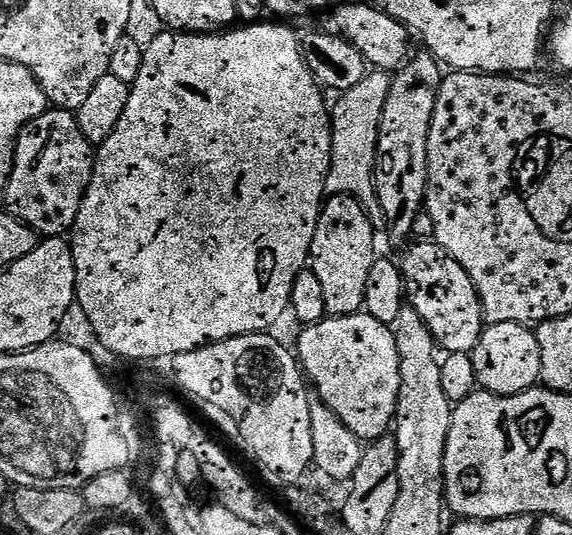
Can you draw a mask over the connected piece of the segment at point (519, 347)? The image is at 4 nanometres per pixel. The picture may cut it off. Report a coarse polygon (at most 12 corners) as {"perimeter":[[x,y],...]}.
{"perimeter":[[490,323],[471,353],[477,384],[517,395],[541,382],[533,328]]}

